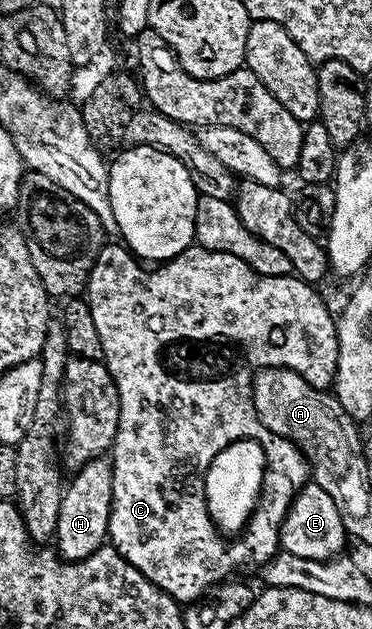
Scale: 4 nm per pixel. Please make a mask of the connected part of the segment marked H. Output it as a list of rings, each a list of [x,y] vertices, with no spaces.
[[[107,458],[91,459],[75,472],[72,484],[63,488],[58,509],[58,523],[54,536],[54,547],[60,558],[69,561],[90,557],[98,548],[105,546],[108,539],[108,521],[112,512],[112,464]]]

